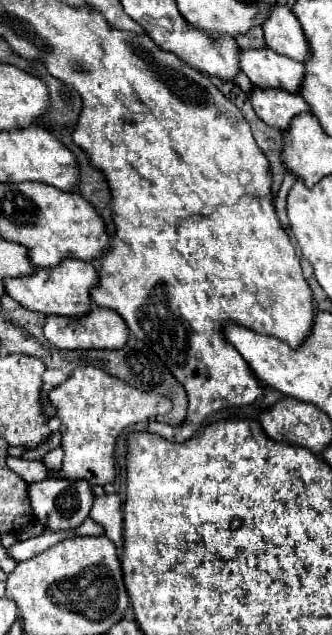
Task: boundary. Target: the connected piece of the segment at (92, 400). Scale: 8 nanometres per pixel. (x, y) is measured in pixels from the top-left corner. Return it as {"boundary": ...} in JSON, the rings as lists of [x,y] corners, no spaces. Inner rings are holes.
{"boundary":[[[77,367],[65,383],[49,393],[49,401],[61,421],[63,447],[63,477],[75,481],[83,479],[89,485],[107,485],[115,479],[115,445],[121,431],[135,423],[149,421],[171,411],[171,401],[153,393],[141,393],[125,381],[105,373],[97,367]]]}

